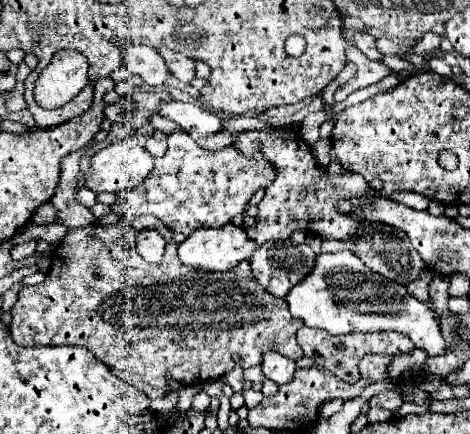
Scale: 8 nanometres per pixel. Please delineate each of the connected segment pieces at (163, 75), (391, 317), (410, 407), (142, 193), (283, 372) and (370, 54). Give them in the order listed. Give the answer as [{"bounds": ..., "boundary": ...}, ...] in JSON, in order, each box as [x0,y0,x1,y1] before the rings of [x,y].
[{"bounds":[124,46,170,86],"boundary":[[[130,46],[124,52],[124,66],[132,74],[138,74],[148,86],[162,86],[170,76],[164,58],[148,46]]]},{"bounds":[286,250,446,356],"boundary":[[[340,250],[334,254],[320,254],[314,272],[296,284],[286,296],[290,314],[302,318],[310,328],[322,328],[330,334],[350,334],[350,332],[384,332],[394,330],[408,336],[418,348],[424,348],[428,356],[442,354],[446,342],[440,334],[434,312],[426,302],[414,298],[404,284],[388,280],[358,260],[350,250]]]},{"bounds":[396,403,428,418],"boundary":[[[403,403],[398,411],[396,411],[396,415],[400,416],[400,418],[408,415],[408,414],[422,414],[428,411],[428,407],[426,405],[416,405],[413,403]]]},{"bounds":[112,130,275,236],"boundary":[[[178,130],[168,136],[168,152],[162,158],[156,158],[154,172],[142,186],[120,192],[112,210],[122,216],[154,214],[156,218],[162,218],[170,230],[188,236],[198,228],[226,226],[234,216],[244,212],[250,196],[256,190],[266,188],[275,177],[274,164],[260,152],[248,158],[234,144],[210,152],[200,148],[188,132]]]},{"bounds":[262,352,296,384],"boundary":[[[266,352],[262,370],[264,370],[266,378],[274,380],[276,384],[286,384],[286,382],[290,382],[290,378],[294,378],[296,362],[278,352]]]},{"bounds":[354,32,382,60],"boundary":[[[356,32],[356,34],[354,34],[354,42],[356,42],[358,50],[360,50],[366,58],[370,58],[370,60],[380,60],[380,58],[382,58],[380,52],[376,50],[374,38],[372,38],[370,34],[366,34],[366,32]]]}]

